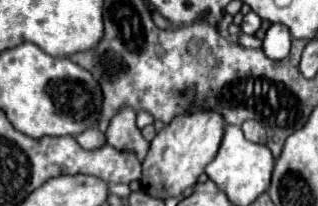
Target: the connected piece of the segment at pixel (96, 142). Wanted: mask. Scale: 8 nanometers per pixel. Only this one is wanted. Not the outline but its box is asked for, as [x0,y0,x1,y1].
[77,126,107,150]

